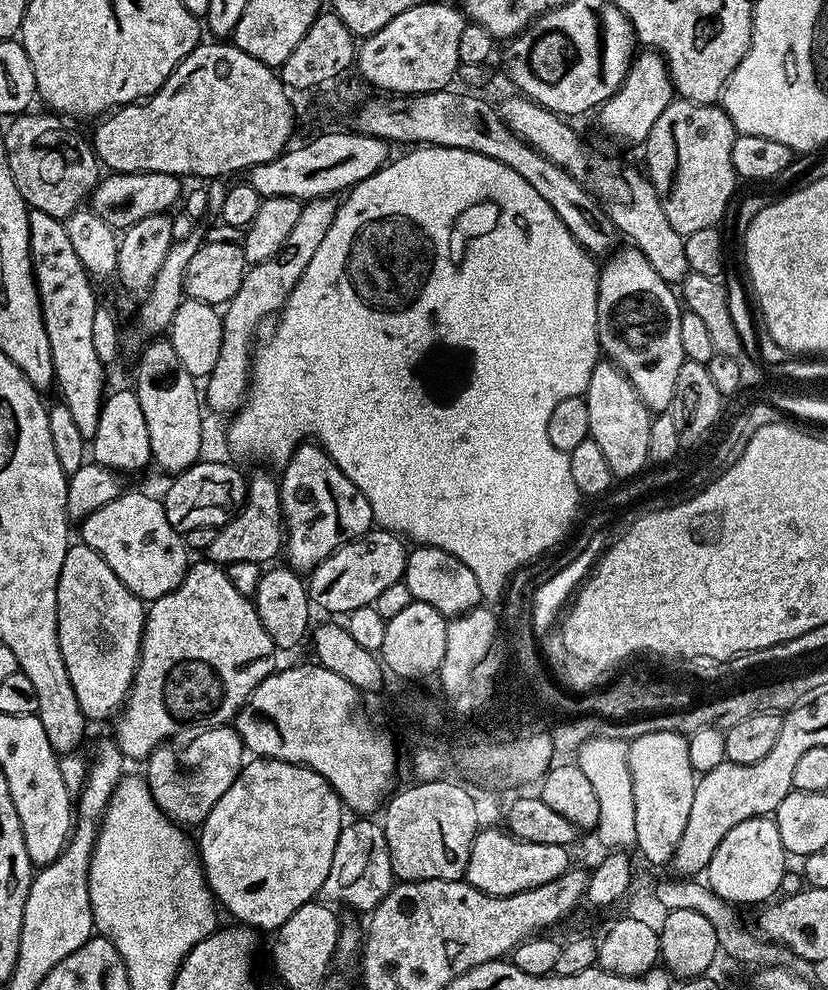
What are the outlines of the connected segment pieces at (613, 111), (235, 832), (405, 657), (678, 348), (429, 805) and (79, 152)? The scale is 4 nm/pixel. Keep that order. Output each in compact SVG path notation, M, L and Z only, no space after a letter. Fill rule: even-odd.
M640 50L633 55L632 65L628 68L628 73L620 89L600 106L596 115L598 115L601 128L606 133L614 138L629 140L630 143L639 145L650 134L654 122L658 122L658 118L662 115L662 110L666 110L666 106L670 106L673 99L672 80L668 77L668 66L665 64L664 59L660 57L658 52Z
M249 759L198 828L200 864L219 907L241 925L275 933L294 910L321 895L342 827L340 812L340 797L313 768Z
M414 602L387 622L386 638L382 641L378 653L384 667L391 668L395 674L408 682L416 679L419 681L421 678L439 673L440 663L446 654L446 630L448 629L448 620L441 612L434 610L434 606Z
M627 247L613 251L599 269L596 337L601 353L623 372L634 390L638 390L649 412L664 414L671 409L674 378L678 378L678 370L682 370L685 362L680 317L682 300L673 285L658 276L639 249Z
M452 778L410 784L409 788L401 787L382 808L382 825L395 879L465 879L472 843L481 827L475 798Z
M36 111L21 114L9 123L12 125L4 132L2 146L6 150L14 186L18 186L18 194L22 194L23 200L33 211L64 220L91 197L92 189L101 179L102 165L91 143L71 132L59 115Z

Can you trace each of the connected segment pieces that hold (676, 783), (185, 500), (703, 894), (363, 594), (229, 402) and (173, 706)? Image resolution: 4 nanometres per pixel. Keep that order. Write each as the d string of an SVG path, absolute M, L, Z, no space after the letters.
M669 732L642 734L642 738L629 743L626 759L633 782L635 847L650 863L667 865L678 842L682 842L698 779L698 773L690 766L687 739Z
M201 459L192 464L185 472L179 473L176 480L168 488L168 493L162 496L162 503L166 510L166 518L170 518L170 526L177 528L181 534L194 530L198 526L210 526L217 530L224 527L241 508L248 498L248 480L232 464L219 464L216 460Z
M680 878L676 880L664 880L653 887L653 894L671 912L674 910L695 910L709 919L718 937L721 953L740 964L754 964L757 967L793 967L796 957L793 952L780 944L767 941L757 933L750 933L737 919L737 909L733 905L725 903L712 892L712 889L703 881L694 878Z
M370 530L358 540L343 544L307 573L308 599L328 612L347 614L367 604L375 605L378 594L401 583L406 570L409 549L395 532Z
M331 196L307 201L298 214L298 223L294 230L290 230L286 242L282 242L278 254L266 258L266 262L251 265L245 271L242 286L238 286L238 294L228 300L222 312L222 350L218 350L218 366L214 366L214 370L206 378L208 389L205 387L202 392L207 407L209 404L214 411L228 412L227 414L237 411L250 383L254 359L252 339L256 336L256 327L267 316L275 317L283 309L294 286L298 286L302 274L306 274L310 258L314 258L318 246L322 246L322 238L326 238L326 230L330 230L334 222L337 207L337 201Z
M201 558L197 564L195 561L173 592L147 605L144 641L140 644L140 660L136 664L132 688L114 720L114 739L121 754L129 761L144 762L155 748L176 738L172 736L179 732L218 728L235 721L248 695L271 672L277 671L276 655L277 646L270 634L266 634L255 603L230 586L230 578L221 565L207 558Z

